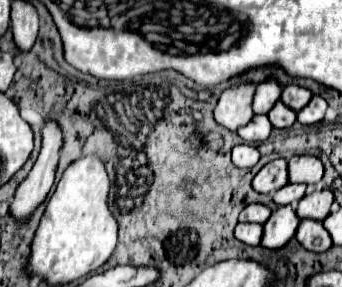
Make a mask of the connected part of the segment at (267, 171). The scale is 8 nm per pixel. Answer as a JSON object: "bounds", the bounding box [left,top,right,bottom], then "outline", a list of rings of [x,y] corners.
{"bounds":[253,158,289,194],"outline":[[[279,158],[279,160],[273,160],[273,162],[265,164],[257,172],[257,176],[253,178],[253,188],[261,194],[269,194],[269,192],[275,192],[275,190],[283,188],[287,182],[289,182],[289,178],[287,178],[287,160]]]}

